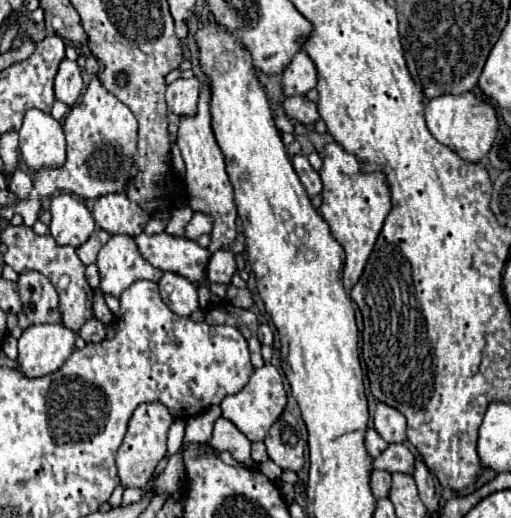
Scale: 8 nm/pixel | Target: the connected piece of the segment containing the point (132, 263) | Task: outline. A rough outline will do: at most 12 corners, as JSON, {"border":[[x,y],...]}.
{"border":[[112,236],[96,260],[100,290],[120,298],[136,280],[160,282],[132,236]]}

